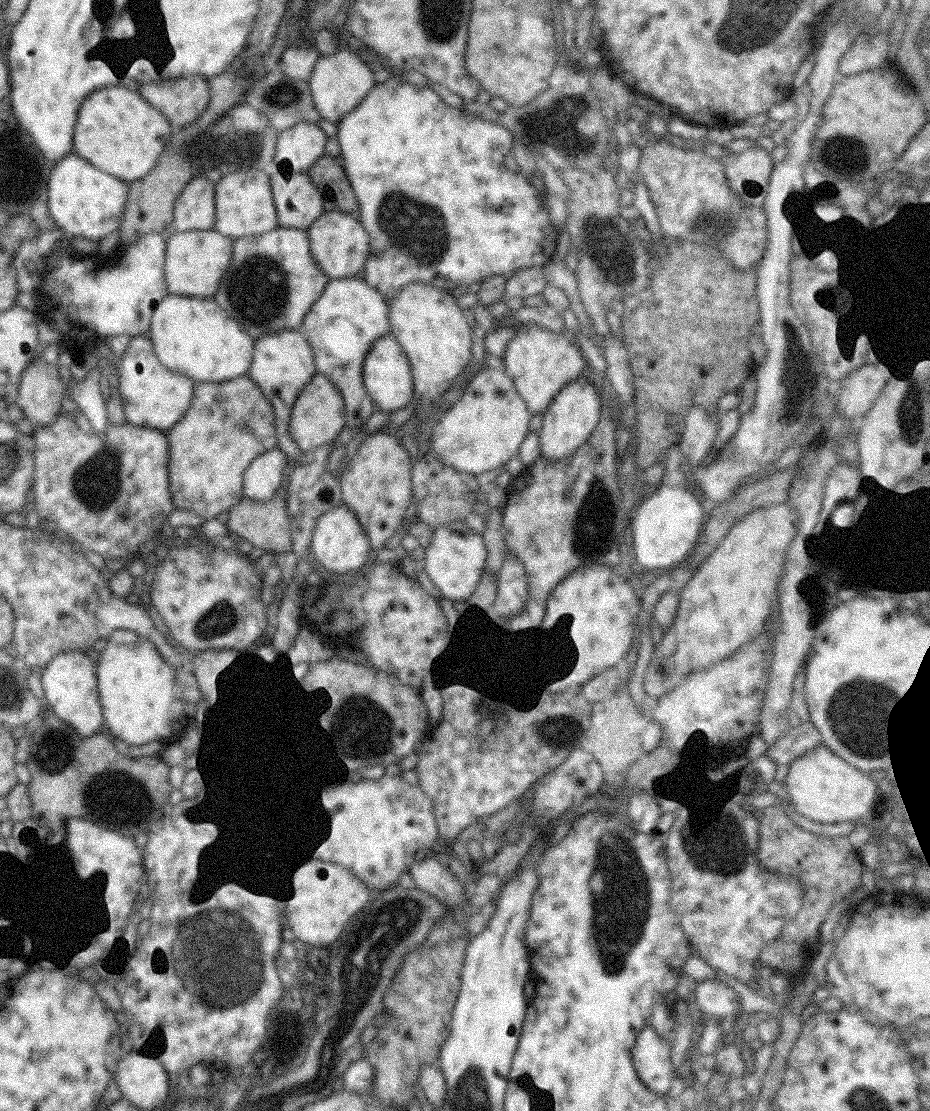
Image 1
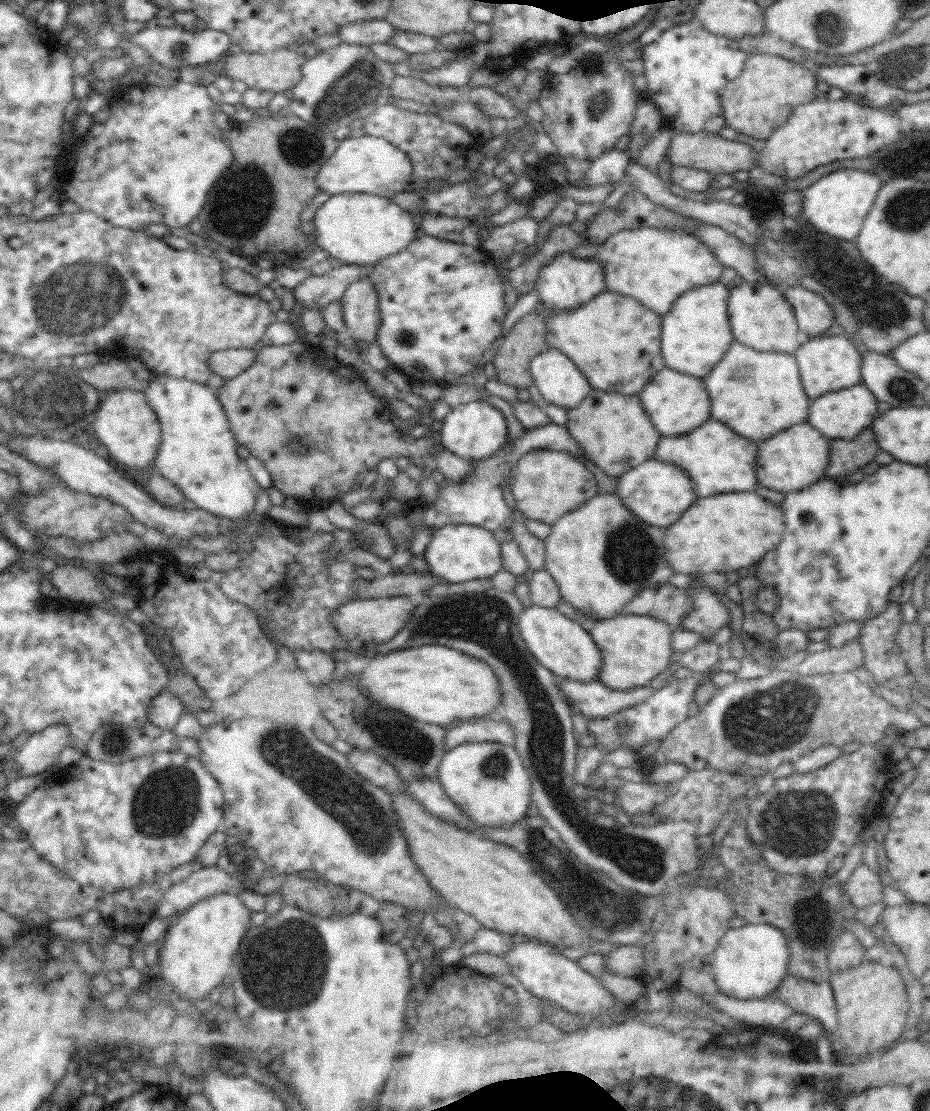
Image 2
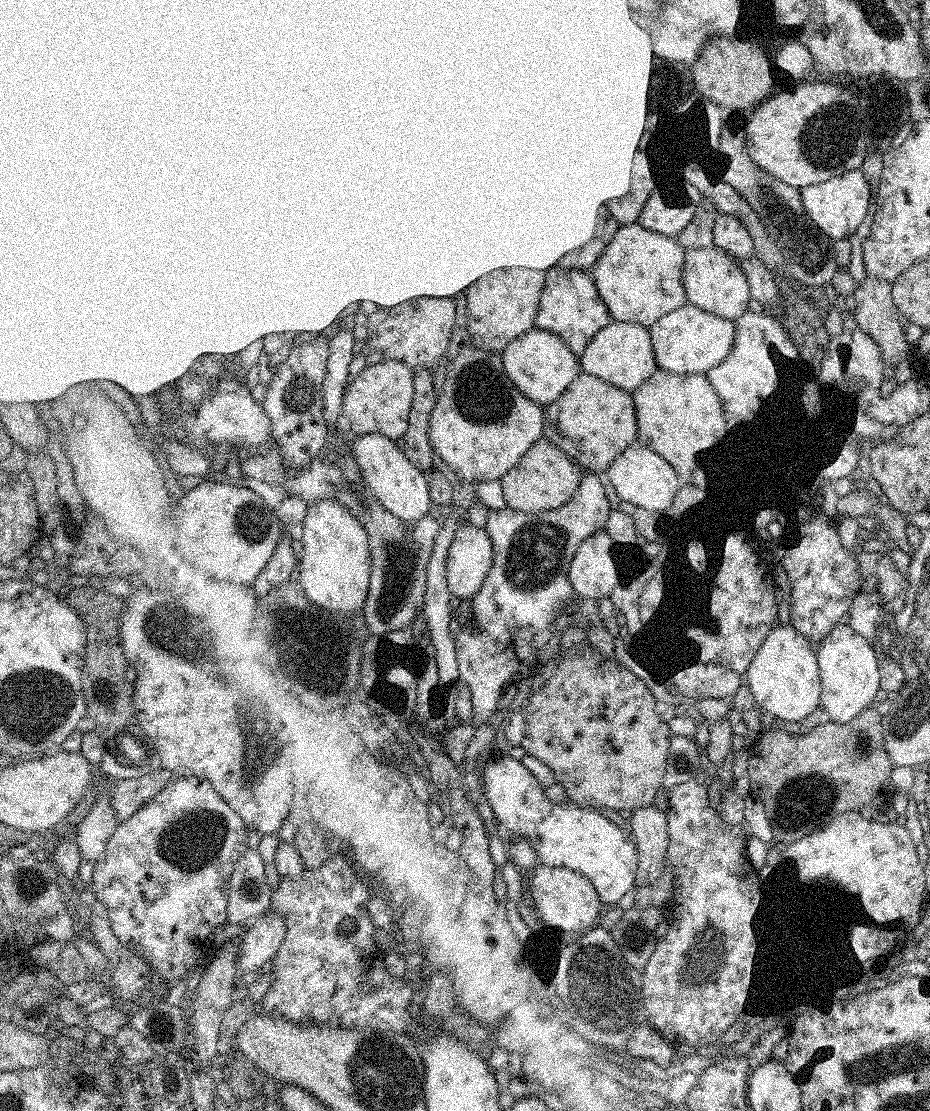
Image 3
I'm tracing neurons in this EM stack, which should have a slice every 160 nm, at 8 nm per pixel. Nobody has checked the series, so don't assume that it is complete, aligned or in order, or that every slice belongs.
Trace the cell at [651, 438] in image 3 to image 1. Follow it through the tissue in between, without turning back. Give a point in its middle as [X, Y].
[228, 424]

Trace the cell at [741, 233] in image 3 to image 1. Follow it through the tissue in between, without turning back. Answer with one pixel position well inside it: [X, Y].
[195, 209]

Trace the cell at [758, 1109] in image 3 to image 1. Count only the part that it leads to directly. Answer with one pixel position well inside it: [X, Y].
[143, 1081]

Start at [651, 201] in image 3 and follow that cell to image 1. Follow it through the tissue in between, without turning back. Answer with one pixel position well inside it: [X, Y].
[245, 206]

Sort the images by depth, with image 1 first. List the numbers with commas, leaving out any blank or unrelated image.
1, 2, 3

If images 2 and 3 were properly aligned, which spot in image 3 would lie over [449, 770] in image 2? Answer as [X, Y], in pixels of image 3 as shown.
[253, 568]

